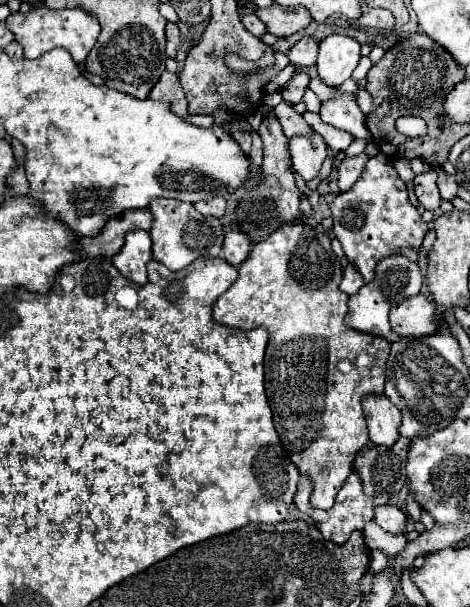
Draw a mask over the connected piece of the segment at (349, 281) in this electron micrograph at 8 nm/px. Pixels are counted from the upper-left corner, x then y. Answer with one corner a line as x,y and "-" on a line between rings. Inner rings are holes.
346,266
346,270
344,270
344,278
342,278
342,282
340,282
340,290
344,292
344,294
348,294
348,296
354,296
354,294
358,294
358,290
364,286
364,280
362,280
362,276
356,272
356,268
354,266

